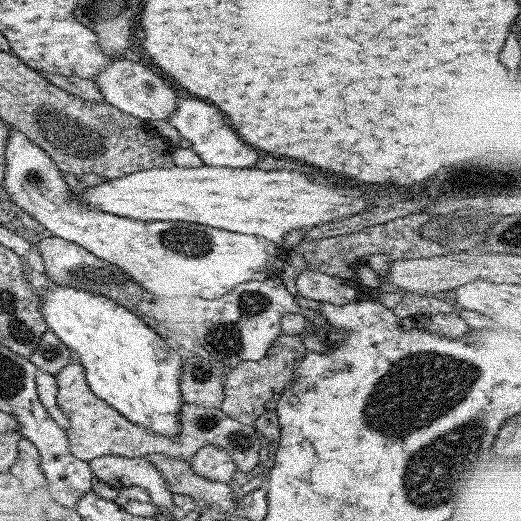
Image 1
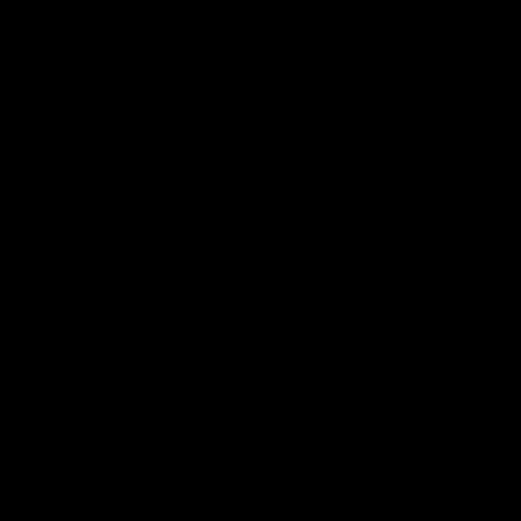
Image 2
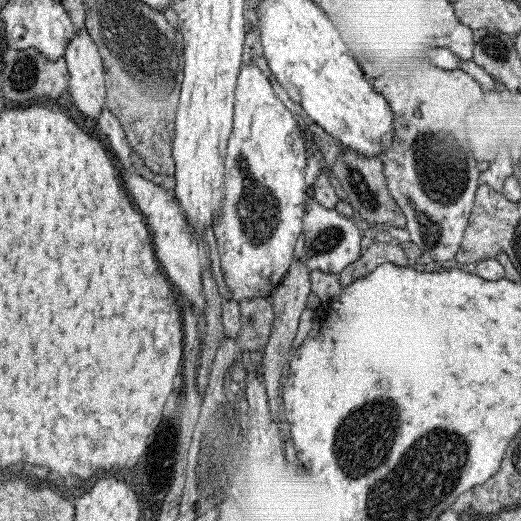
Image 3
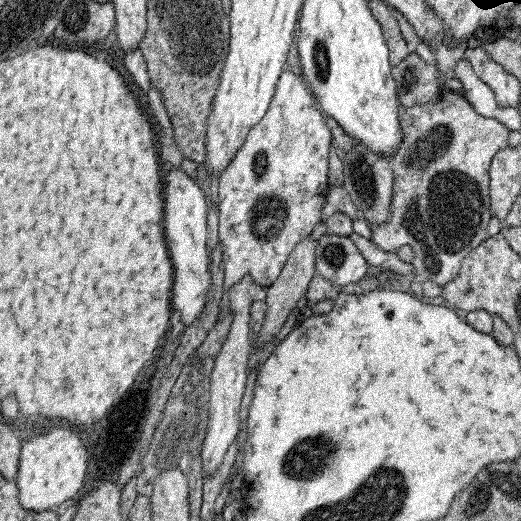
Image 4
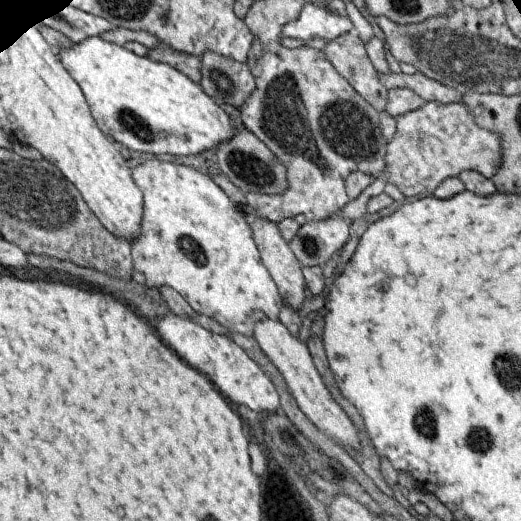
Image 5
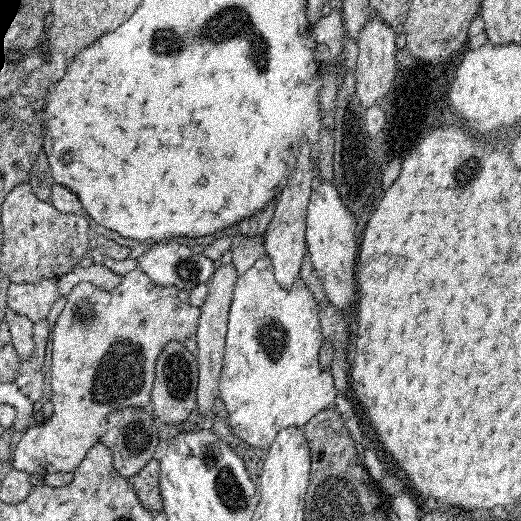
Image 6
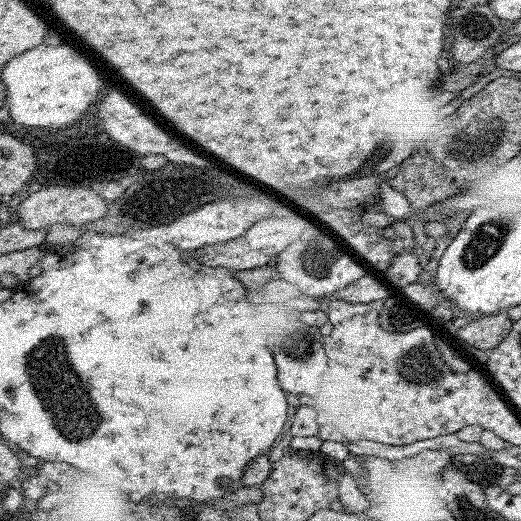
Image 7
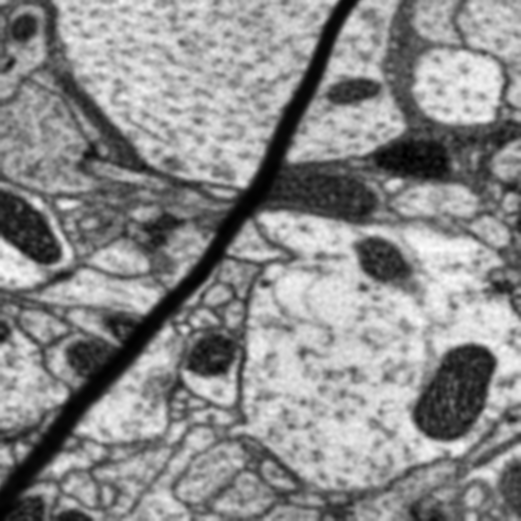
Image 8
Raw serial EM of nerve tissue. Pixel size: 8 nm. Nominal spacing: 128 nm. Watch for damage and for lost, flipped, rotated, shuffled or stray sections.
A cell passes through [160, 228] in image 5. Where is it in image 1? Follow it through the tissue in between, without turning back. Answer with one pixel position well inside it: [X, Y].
[172, 259]

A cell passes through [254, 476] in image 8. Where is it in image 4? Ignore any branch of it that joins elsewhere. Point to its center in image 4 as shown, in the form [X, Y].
[493, 277]

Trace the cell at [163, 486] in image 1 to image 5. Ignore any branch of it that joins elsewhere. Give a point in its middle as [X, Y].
[349, 55]

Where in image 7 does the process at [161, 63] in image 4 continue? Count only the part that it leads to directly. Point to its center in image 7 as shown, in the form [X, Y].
[486, 131]

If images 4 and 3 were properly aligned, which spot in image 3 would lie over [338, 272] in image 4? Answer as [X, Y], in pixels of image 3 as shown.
[339, 255]

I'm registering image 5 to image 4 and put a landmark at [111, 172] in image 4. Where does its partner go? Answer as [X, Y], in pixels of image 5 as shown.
[91, 359]

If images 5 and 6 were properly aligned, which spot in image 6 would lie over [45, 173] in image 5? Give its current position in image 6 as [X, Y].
[317, 516]

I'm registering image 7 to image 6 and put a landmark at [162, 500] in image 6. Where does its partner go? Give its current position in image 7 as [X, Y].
[503, 317]

